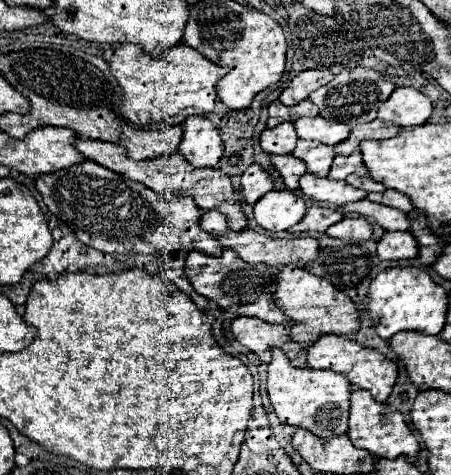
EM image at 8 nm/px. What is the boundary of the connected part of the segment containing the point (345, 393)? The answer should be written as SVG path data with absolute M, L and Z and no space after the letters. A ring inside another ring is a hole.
M276 348L272 350L272 362L268 364L268 396L276 410L276 416L284 424L300 426L320 438L332 438L346 434L348 410L350 410L350 380L336 372L294 368L288 356Z

